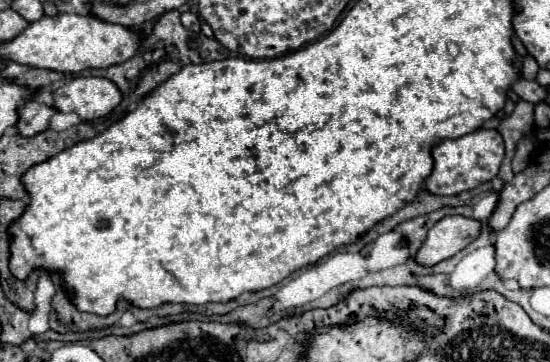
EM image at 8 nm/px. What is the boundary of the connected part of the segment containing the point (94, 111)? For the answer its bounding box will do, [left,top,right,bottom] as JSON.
[54,77,122,121]

